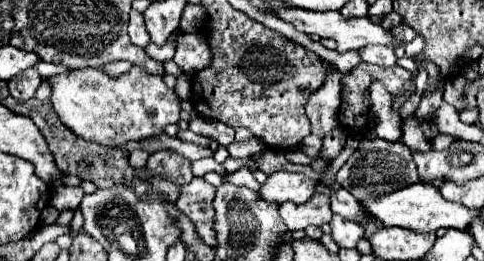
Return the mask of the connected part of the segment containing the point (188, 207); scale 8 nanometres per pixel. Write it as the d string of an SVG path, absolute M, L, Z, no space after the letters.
M195 177L189 185L183 187L183 193L177 201L177 209L191 219L199 239L205 245L215 245L215 231L211 225L215 211L211 203L213 203L213 185L199 177Z

